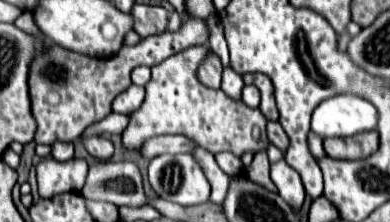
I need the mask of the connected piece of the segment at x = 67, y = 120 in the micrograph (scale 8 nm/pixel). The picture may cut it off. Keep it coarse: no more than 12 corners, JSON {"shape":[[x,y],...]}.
{"shape":[[204,20],[108,60],[58,44],[28,72],[34,142],[78,140],[112,112],[136,66],[206,44]]}

